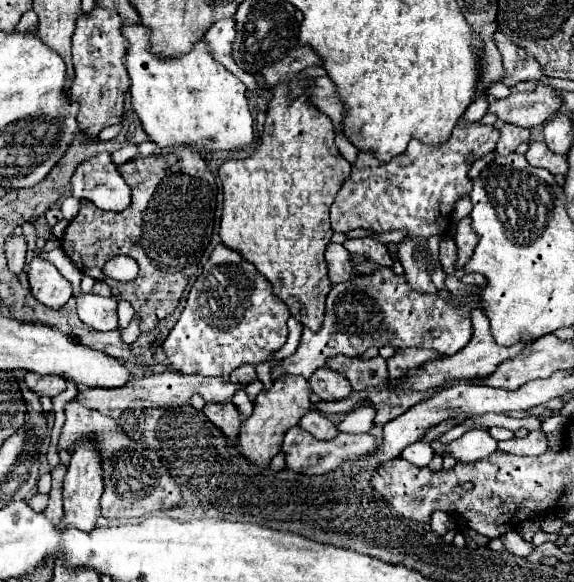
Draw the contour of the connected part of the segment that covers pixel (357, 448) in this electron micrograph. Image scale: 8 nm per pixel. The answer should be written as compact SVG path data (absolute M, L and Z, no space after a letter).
M293 426L285 434L285 442L283 442L281 450L285 454L285 464L289 466L289 470L293 470L297 474L305 474L305 476L319 476L319 474L327 474L327 472L335 470L345 460L365 458L375 448L377 448L377 442L371 434L341 434L339 432L337 438L333 438L329 442L321 442L321 440L315 440L301 426Z

